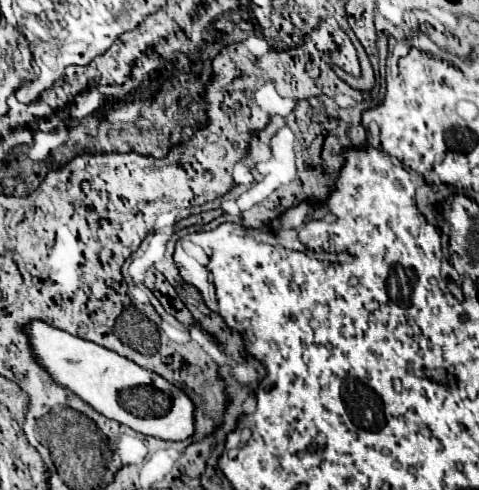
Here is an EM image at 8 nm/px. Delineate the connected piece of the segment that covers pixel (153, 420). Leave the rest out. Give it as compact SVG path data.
M40 320L26 326L26 332L38 362L52 374L52 378L58 384L70 388L76 396L80 396L106 418L160 440L186 440L194 436L196 406L182 388L174 386L166 378L104 346L72 336Z

